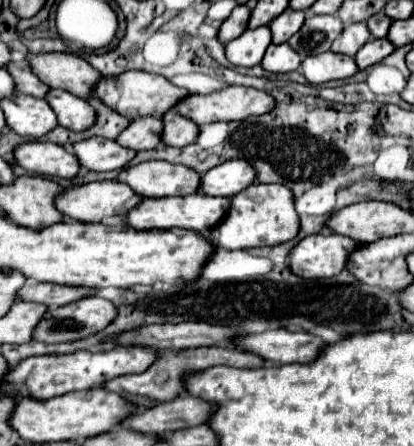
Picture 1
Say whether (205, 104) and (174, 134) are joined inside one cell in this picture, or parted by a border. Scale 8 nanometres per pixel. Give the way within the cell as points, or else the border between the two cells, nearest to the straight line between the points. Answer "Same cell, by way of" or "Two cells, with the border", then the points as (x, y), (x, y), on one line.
Two cells, with the border (176, 108), (177, 111), (181, 112), (181, 115), (184, 115), (185, 117), (187, 117), (187, 119), (192, 119), (197, 125), (200, 126)

